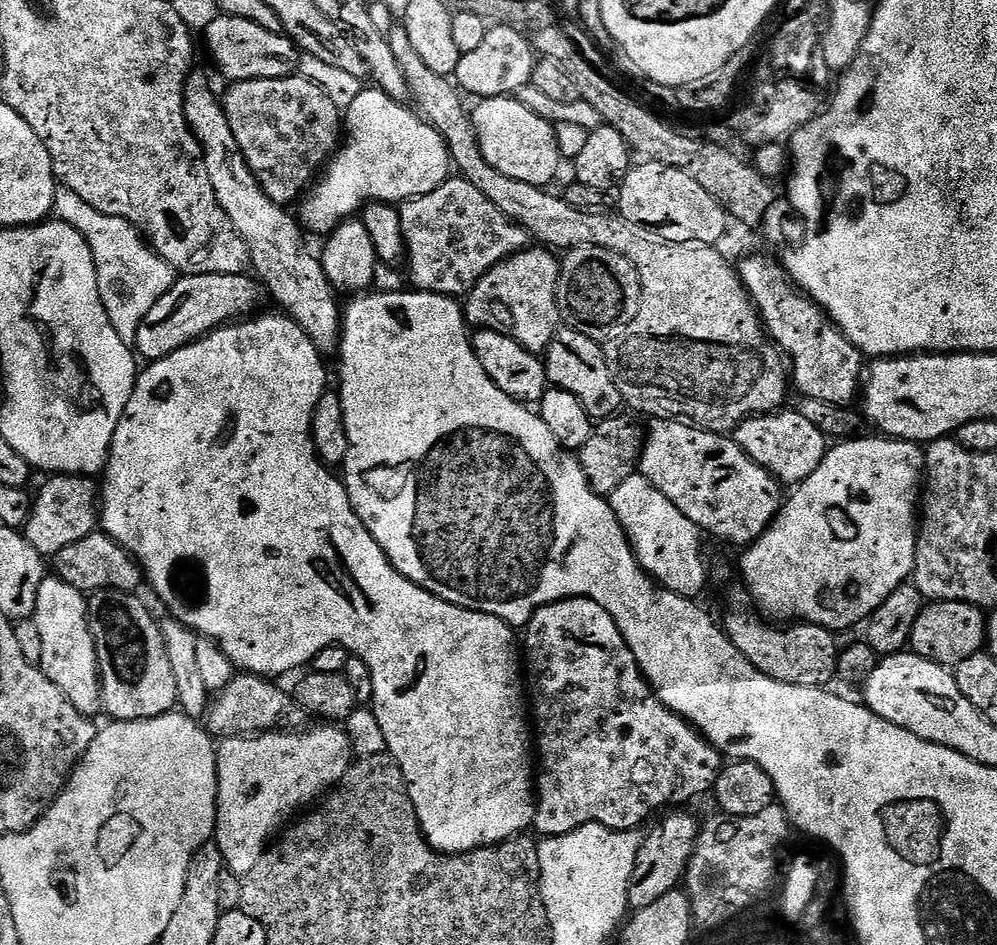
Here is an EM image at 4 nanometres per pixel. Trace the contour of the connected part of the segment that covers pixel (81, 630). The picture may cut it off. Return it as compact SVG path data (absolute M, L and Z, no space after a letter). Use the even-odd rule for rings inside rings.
M54 574L45 575L42 586L38 586L38 602L34 619L42 638L42 658L38 667L44 671L46 678L50 678L50 682L54 682L54 686L58 686L58 690L62 690L62 694L66 694L66 698L70 698L70 706L74 706L78 714L89 718L101 715L100 667L94 638L90 634L88 625L88 601L85 593L74 590L74 586L66 586L66 582L62 582Z

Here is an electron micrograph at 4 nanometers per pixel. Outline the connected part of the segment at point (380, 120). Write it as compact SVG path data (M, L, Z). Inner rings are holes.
M368 86L358 94L358 98L354 98L354 102L350 102L350 106L343 113L342 143L335 155L329 159L322 175L303 197L299 205L301 208L300 212L298 211L298 219L309 233L327 234L343 220L353 219L369 202L395 205L397 202L412 200L422 194L430 194L449 179L449 176L448 148L442 137L432 129L431 124L417 115L411 107L394 102L375 86Z

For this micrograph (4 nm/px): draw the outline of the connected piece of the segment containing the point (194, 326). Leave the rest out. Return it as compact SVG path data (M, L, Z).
M248 274L181 275L174 286L170 286L170 290L166 290L166 294L154 302L150 314L146 314L142 326L138 326L135 355L144 362L161 360L217 328L251 317L260 304L260 292L262 293L260 281Z

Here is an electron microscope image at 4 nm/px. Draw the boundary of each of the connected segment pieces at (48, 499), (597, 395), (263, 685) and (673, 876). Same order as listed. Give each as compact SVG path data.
M53 475L40 488L40 493L35 493L32 501L32 513L22 529L24 537L38 550L38 554L45 558L51 558L58 554L58 550L66 550L74 542L82 542L91 532L97 531L100 518L101 489L97 481L91 476L61 476Z
M561 326L544 349L542 359L549 385L566 390L566 394L574 394L593 421L608 420L621 411L620 391L610 374L601 341L592 340L586 334L578 334L578 330L571 326Z
M233 675L230 686L215 693L206 717L206 728L216 738L258 736L266 732L288 730L293 727L292 715L298 712L293 697L279 688L279 683L263 676Z
M672 810L664 814L669 814L669 816L661 815L647 829L649 830L648 836L646 832L641 839L638 862L634 862L634 874L630 878L629 909L635 910L651 906L652 903L658 902L658 898L677 891L681 887L702 825L700 820L696 821L690 813L684 811L688 810Z

